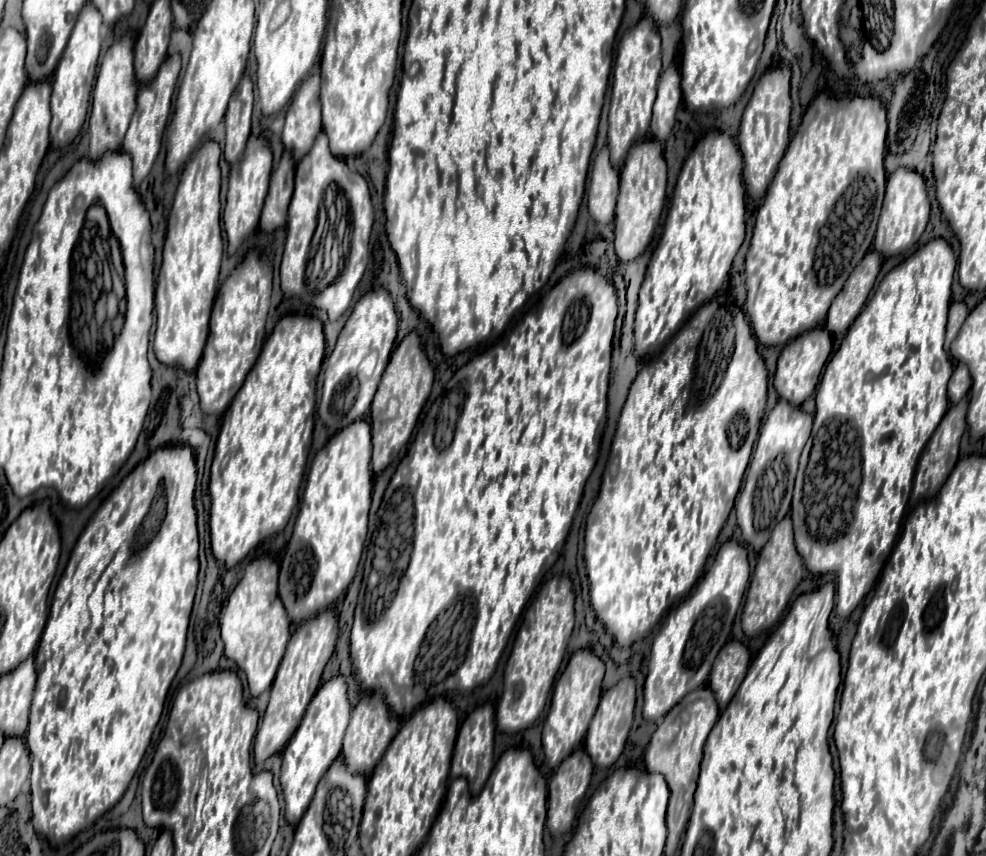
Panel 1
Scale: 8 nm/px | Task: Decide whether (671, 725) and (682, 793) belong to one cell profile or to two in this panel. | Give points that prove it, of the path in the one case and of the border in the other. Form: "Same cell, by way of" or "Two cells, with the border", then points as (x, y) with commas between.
Same cell, by way of (674, 785)

